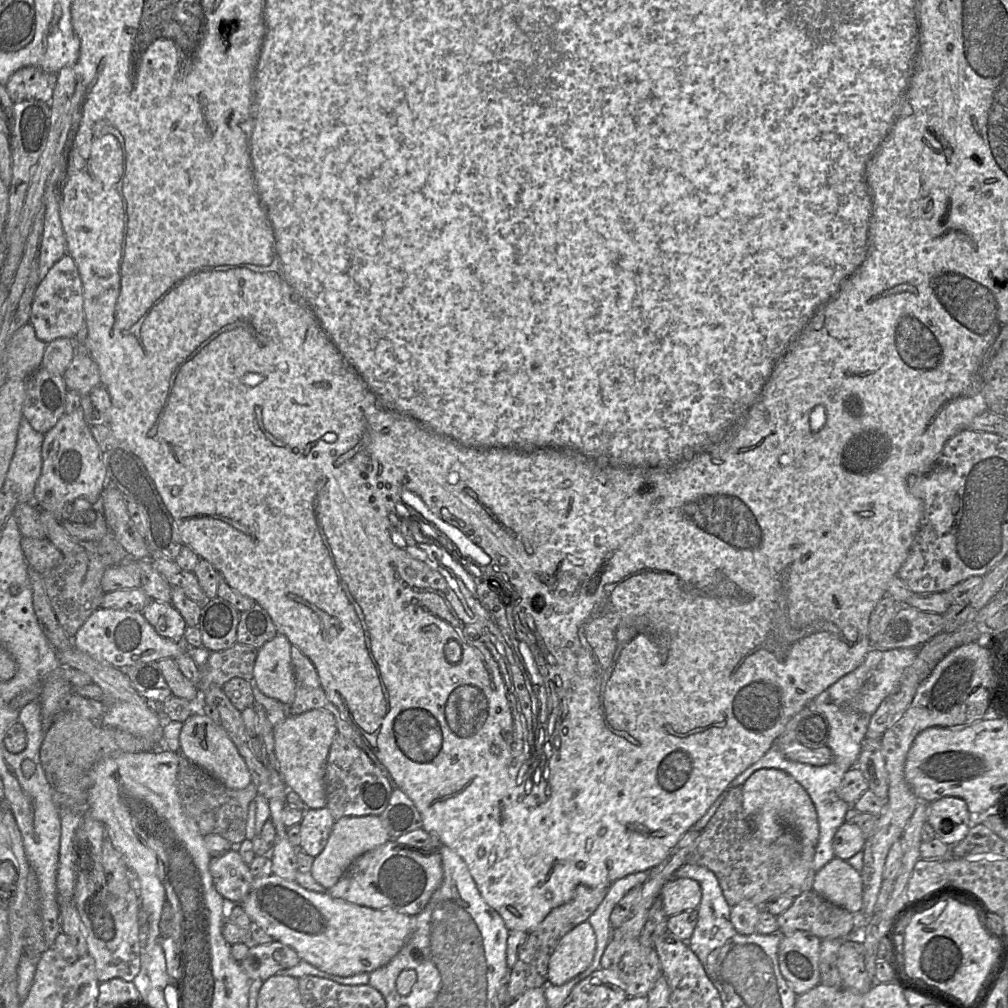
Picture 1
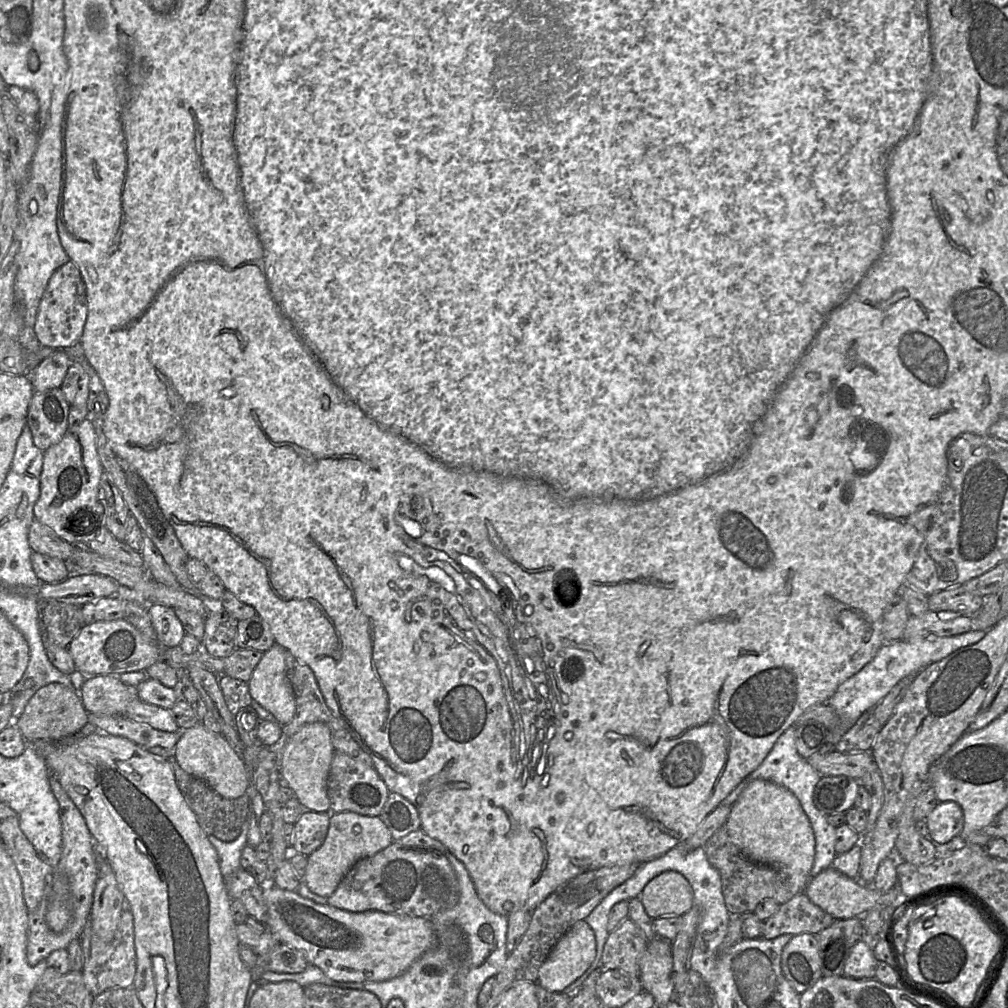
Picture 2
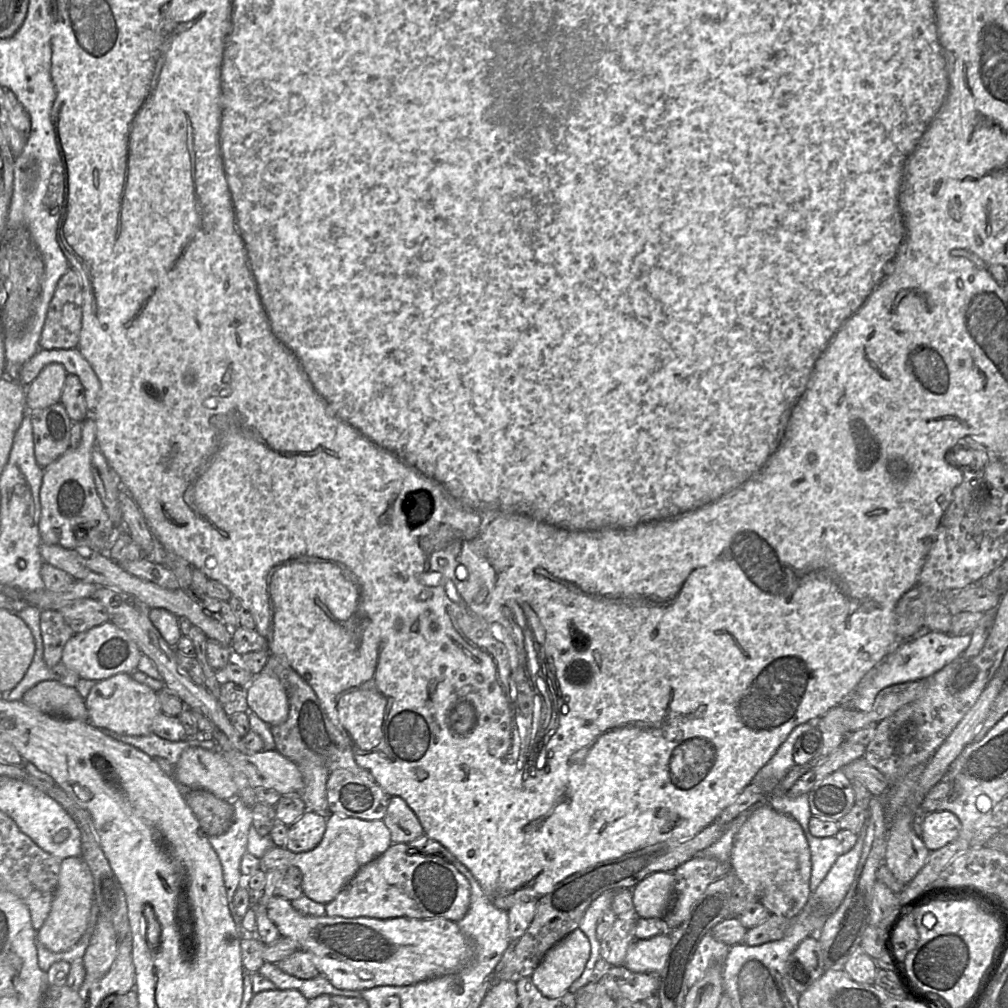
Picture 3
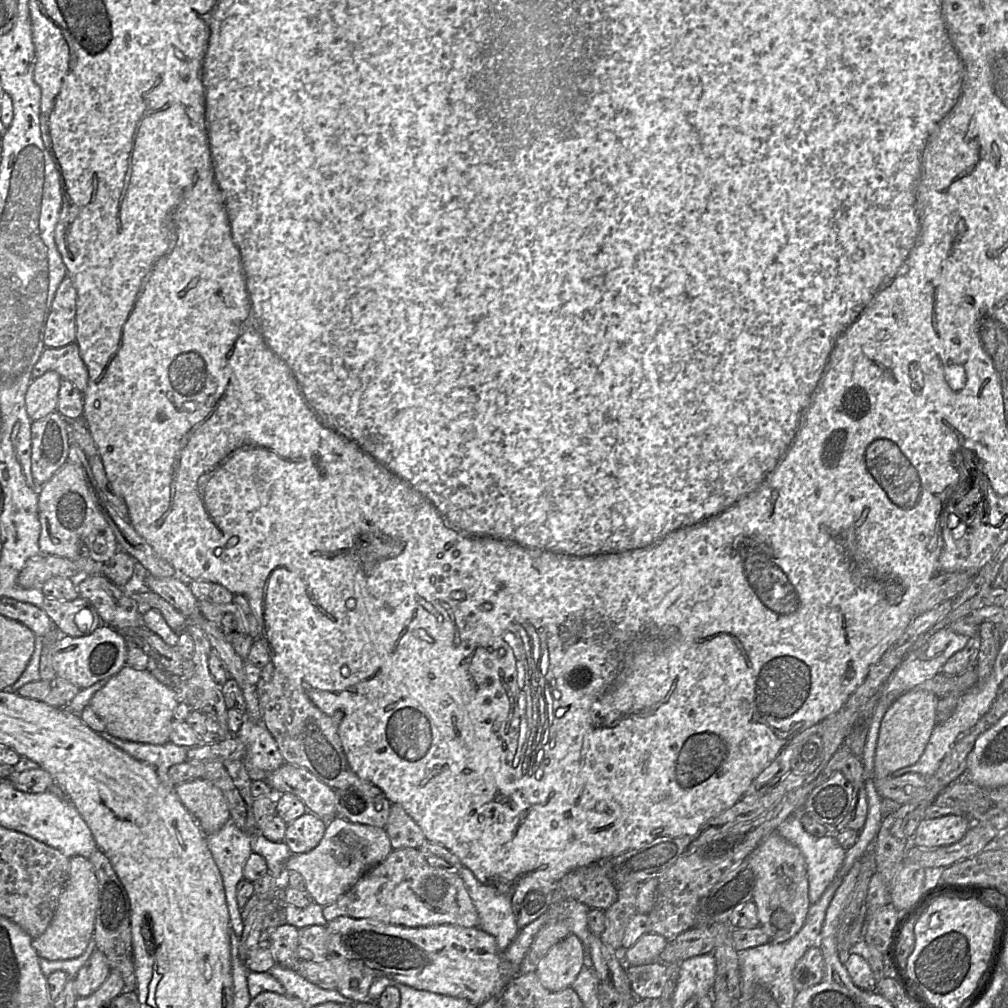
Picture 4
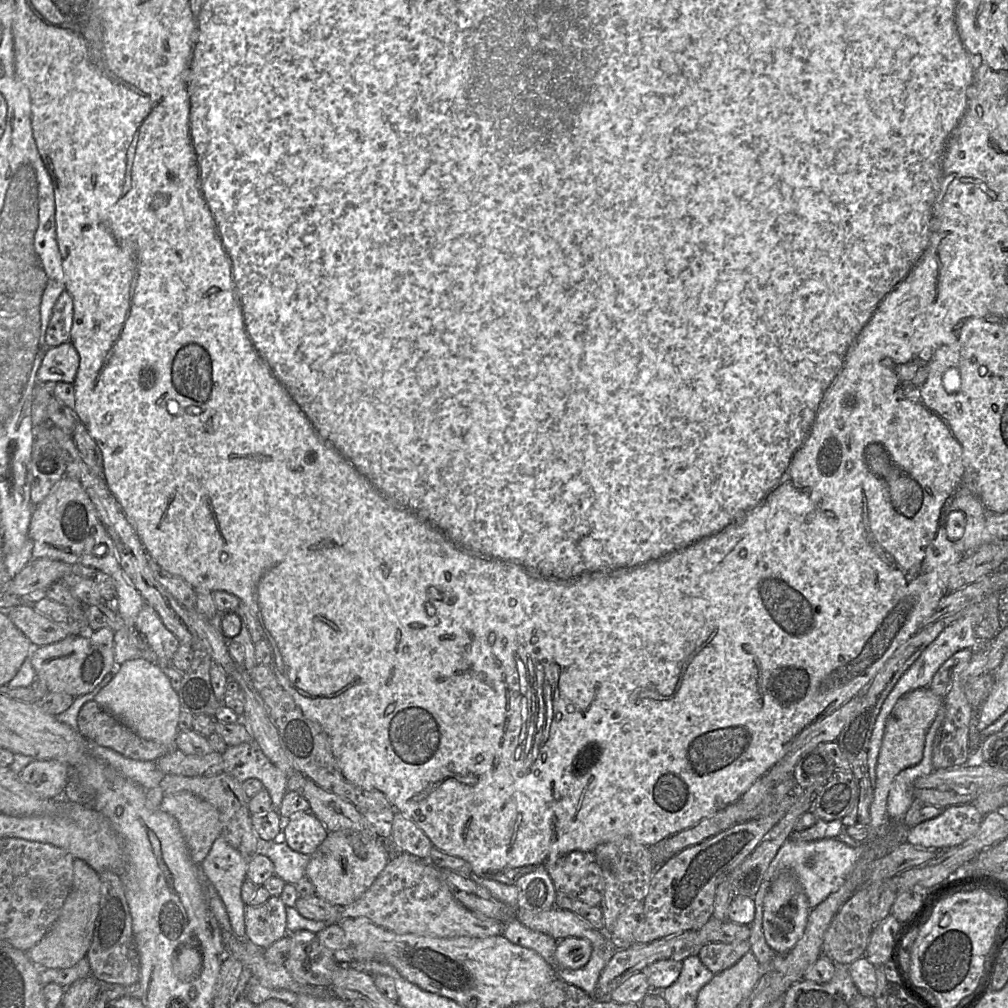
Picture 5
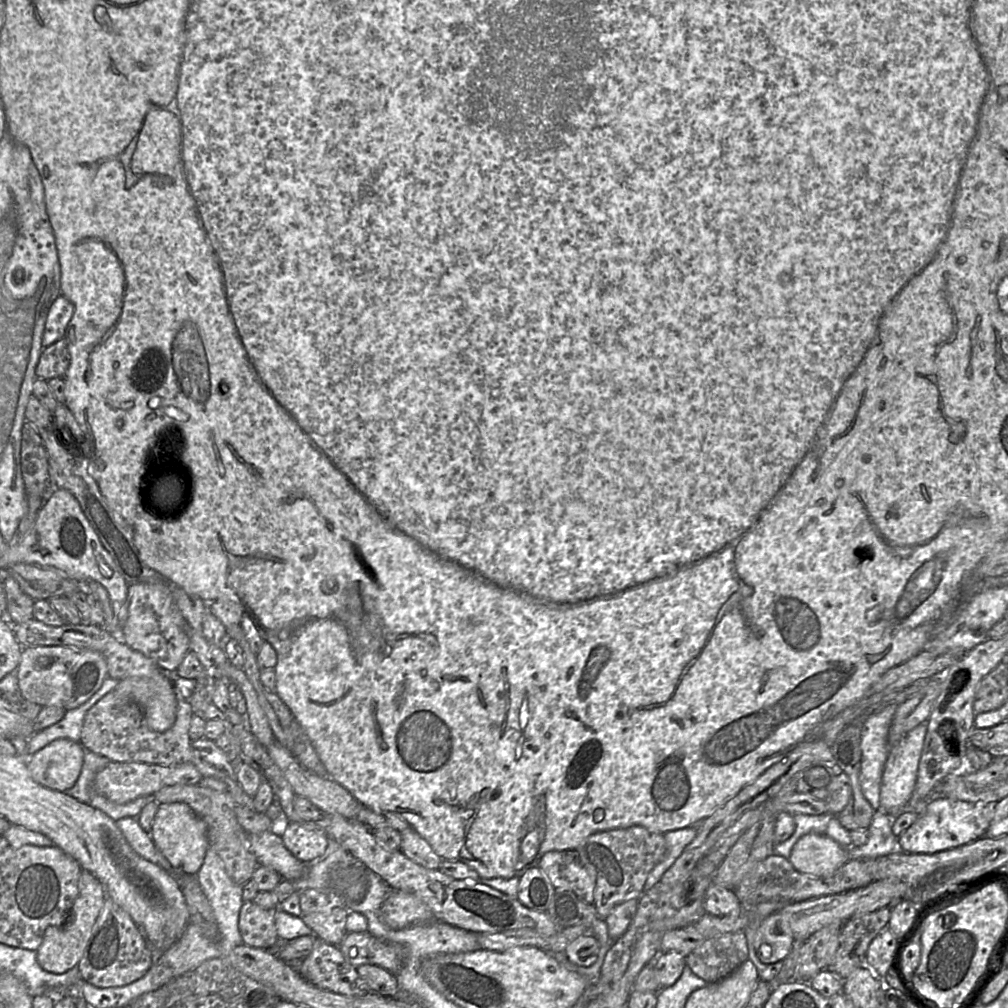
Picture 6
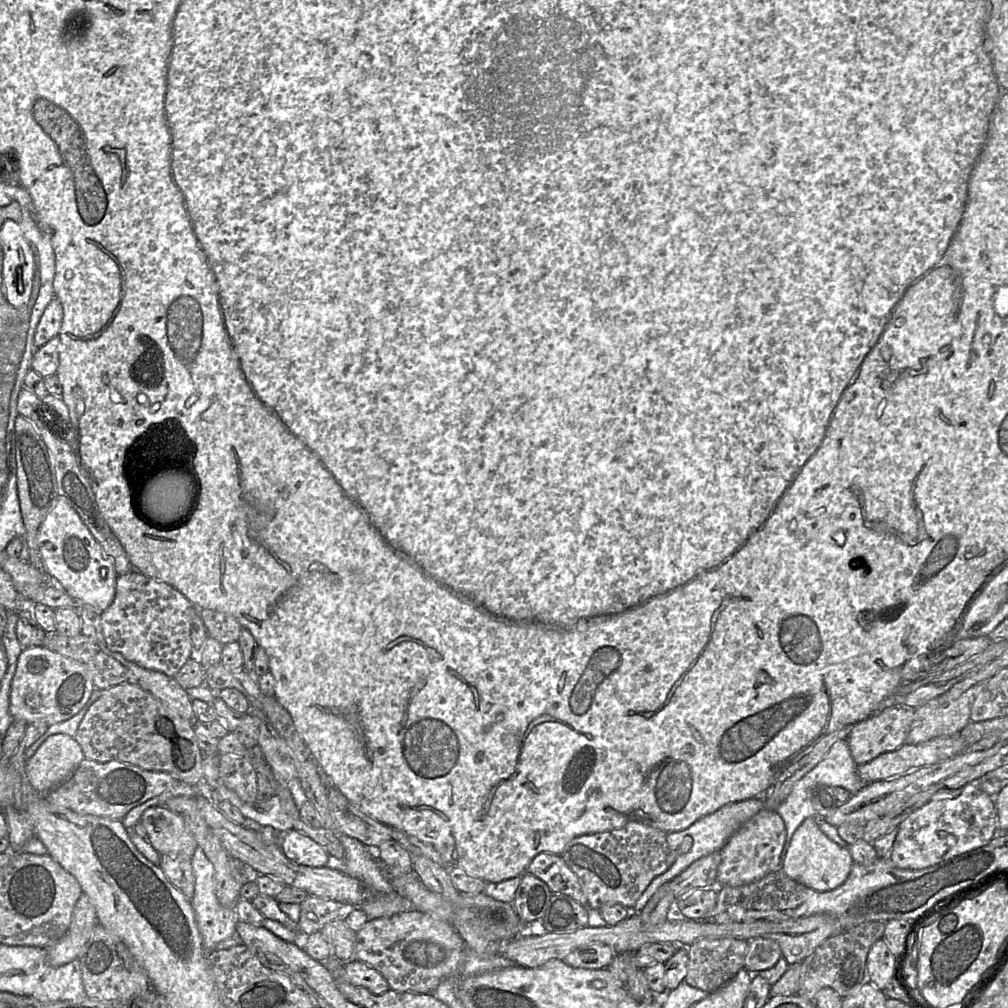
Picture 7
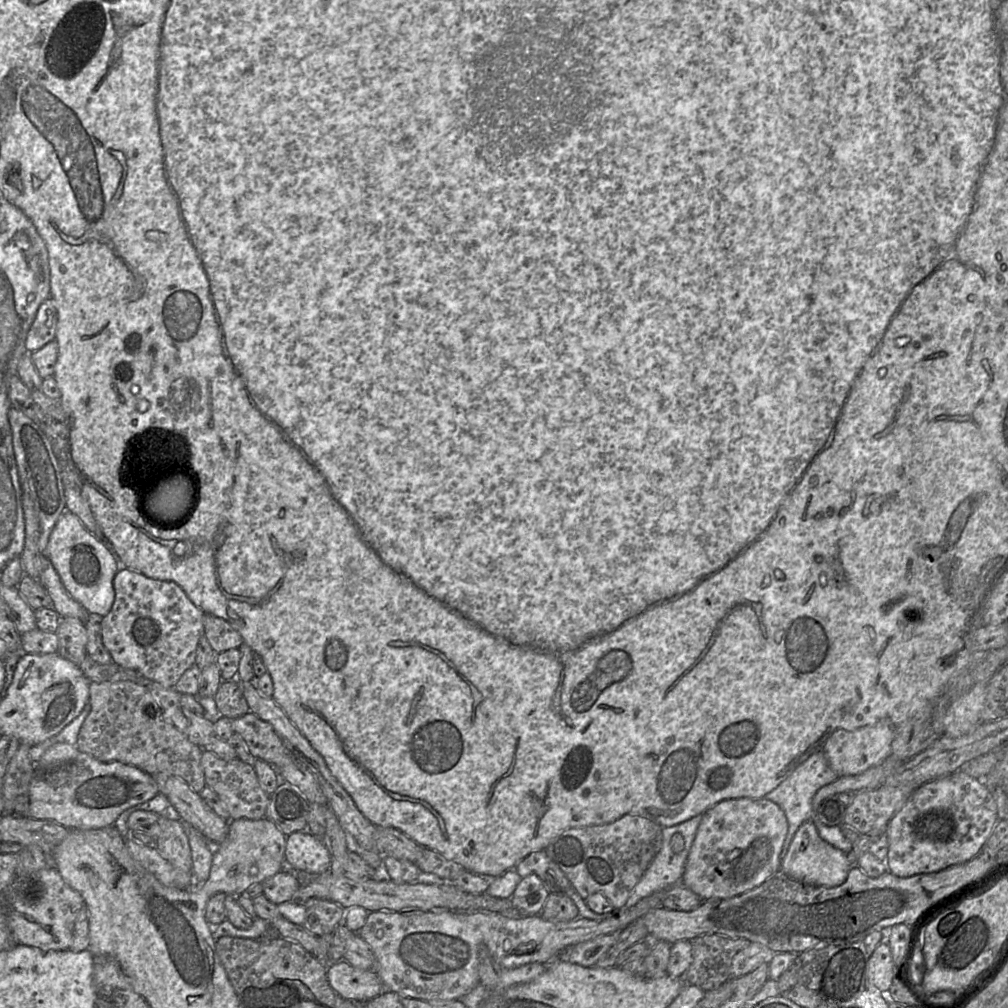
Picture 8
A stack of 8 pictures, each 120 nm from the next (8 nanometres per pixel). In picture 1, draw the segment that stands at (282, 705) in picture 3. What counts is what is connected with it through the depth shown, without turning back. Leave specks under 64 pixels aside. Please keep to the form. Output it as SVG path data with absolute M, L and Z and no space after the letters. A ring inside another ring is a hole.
M278 633L258 649L253 670L259 690L285 706L291 706L296 693L291 646L287 637Z

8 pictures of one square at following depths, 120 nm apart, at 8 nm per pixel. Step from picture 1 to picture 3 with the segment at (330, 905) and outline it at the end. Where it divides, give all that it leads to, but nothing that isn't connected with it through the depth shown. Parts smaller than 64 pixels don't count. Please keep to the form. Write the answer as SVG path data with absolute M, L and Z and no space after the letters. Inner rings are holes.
M275 895L266 908L280 936L292 939L298 950L308 952L319 973L341 990L413 985L458 973L473 957L471 941L456 922L443 918L314 917L299 913L291 901L279 895Z

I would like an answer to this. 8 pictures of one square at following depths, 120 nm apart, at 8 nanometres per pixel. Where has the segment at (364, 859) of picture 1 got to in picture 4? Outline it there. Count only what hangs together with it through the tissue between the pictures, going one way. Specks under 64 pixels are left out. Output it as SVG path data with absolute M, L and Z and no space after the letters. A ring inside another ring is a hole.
M401 848L393 849L387 858L368 870L345 894L340 896L333 904L325 906L323 908L324 918L330 922L340 916L348 916L355 919L370 919L379 921L385 924L400 925L405 927L429 927L441 924L457 925L462 927L477 927L479 923L479 917L477 910L472 902L469 892L464 884L463 879L457 872L447 871L444 868L438 868L431 866L426 857L418 848Z

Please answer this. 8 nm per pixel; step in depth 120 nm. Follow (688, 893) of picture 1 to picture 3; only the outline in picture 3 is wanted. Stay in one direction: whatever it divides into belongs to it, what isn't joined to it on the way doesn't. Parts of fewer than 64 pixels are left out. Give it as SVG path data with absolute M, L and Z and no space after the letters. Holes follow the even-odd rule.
M658 871L632 888L633 905L640 918L663 918L674 897L673 872Z

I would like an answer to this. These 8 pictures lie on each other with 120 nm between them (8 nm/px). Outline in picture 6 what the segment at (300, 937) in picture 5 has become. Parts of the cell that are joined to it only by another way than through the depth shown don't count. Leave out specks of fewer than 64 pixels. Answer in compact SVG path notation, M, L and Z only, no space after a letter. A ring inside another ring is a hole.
M319 938L309 955L302 960L299 973L317 987L334 993L364 996L373 992L339 947Z

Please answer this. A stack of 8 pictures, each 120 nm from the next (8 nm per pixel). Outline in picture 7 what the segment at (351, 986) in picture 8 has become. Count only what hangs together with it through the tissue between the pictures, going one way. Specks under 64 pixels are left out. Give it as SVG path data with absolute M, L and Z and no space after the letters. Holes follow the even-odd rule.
M350 960L343 964L343 977L352 985L367 988L376 995L390 989L385 978L368 964Z

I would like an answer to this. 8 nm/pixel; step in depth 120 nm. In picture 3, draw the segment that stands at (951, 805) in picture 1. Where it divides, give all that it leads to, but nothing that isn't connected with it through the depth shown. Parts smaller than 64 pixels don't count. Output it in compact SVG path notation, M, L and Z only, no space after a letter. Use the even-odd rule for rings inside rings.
M933 811L924 814L921 838L930 852L954 841L960 833L961 821L954 813Z

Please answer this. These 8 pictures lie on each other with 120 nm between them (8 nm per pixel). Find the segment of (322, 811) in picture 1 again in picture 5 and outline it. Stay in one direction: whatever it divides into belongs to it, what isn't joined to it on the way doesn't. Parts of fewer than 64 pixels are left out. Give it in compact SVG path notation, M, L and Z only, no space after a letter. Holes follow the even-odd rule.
M311 812L298 814L290 819L282 818L281 839L294 851L311 855L327 837L328 830L324 824Z

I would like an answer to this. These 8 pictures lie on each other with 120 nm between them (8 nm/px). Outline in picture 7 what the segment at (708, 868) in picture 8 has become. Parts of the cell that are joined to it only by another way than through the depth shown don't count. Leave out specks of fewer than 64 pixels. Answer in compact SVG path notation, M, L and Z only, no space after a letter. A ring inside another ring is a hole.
M766 808L760 810L743 824L721 848L717 886L747 885L781 869L781 852L785 840L786 827L782 817L774 810Z

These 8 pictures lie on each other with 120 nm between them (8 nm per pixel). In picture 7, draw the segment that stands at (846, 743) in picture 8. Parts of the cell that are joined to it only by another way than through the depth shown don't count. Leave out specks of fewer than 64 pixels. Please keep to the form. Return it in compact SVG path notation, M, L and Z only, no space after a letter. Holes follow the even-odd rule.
M895 705L853 725L846 738L857 766L906 743L915 708Z

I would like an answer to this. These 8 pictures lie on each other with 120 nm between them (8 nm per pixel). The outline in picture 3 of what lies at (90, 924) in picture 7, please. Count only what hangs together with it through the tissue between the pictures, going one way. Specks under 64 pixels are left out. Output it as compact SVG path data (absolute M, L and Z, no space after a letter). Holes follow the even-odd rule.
M81 856L62 860L51 909L43 926L36 934L36 939L51 952L68 951L84 935L93 903L94 881L87 863Z

